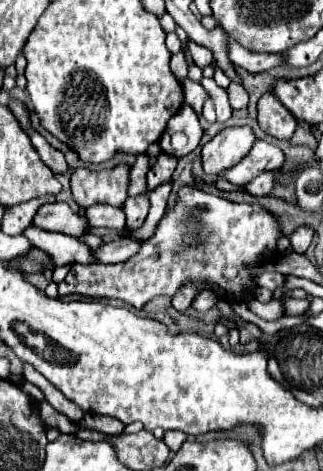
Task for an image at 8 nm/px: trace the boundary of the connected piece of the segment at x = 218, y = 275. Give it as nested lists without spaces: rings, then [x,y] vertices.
[[[181,186],[177,192],[175,206],[161,218],[155,234],[149,240],[141,242],[141,248],[135,256],[119,264],[73,264],[67,278],[59,284],[59,296],[81,294],[93,298],[117,298],[141,310],[147,302],[151,302],[157,296],[173,298],[185,282],[191,282],[195,284],[197,290],[213,290],[213,286],[217,286],[223,290],[223,300],[235,304],[255,294],[255,290],[259,288],[257,286],[259,268],[265,266],[267,262],[281,258],[277,250],[279,238],[285,238],[285,234],[279,218],[273,212],[257,204],[229,202],[197,186]]]

